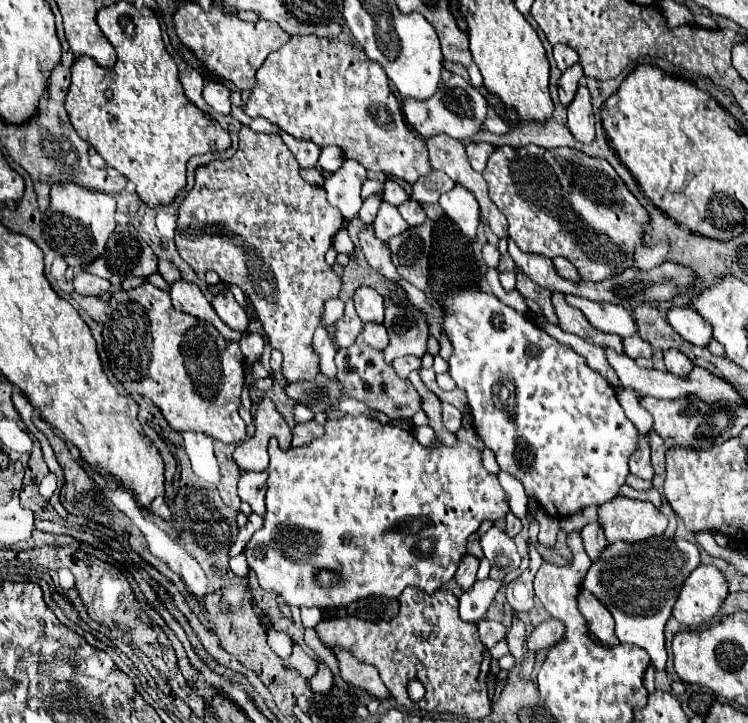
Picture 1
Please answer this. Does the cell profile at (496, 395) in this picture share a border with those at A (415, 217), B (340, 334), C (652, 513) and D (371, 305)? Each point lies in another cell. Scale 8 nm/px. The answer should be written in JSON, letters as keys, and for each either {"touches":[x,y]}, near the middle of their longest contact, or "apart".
{"A":"apart","B":"apart","C":{"touches":[607,501]},"D":"apart"}

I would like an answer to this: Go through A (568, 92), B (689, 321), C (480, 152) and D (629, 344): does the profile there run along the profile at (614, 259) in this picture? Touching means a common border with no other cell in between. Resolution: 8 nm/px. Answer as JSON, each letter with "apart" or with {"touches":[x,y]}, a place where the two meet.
{"A":"apart","B":"apart","C":{"touches":[487,160]},"D":"apart"}

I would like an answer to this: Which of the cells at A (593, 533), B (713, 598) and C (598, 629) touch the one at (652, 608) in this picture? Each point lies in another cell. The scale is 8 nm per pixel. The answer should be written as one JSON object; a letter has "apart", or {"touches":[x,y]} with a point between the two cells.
{"A":{"touches":[601,553]},"B":{"touches":[681,588]},"C":{"touches":[606,608]}}

